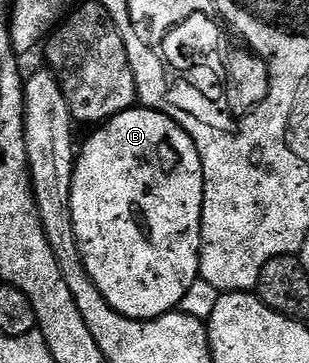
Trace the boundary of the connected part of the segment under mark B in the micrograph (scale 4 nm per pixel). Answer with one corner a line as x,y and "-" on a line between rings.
133,107
114,115
99,127
93,128
88,142
79,146
76,154
76,166
72,176
70,191
70,211
74,221
74,235
78,235
78,247
90,279
98,287
106,303
119,311
123,317
135,321
152,321
173,312
182,303
183,296
200,275
200,236
202,235
202,203
204,202
204,164
198,155
197,138
180,126
174,116
167,117
167,112
147,107

